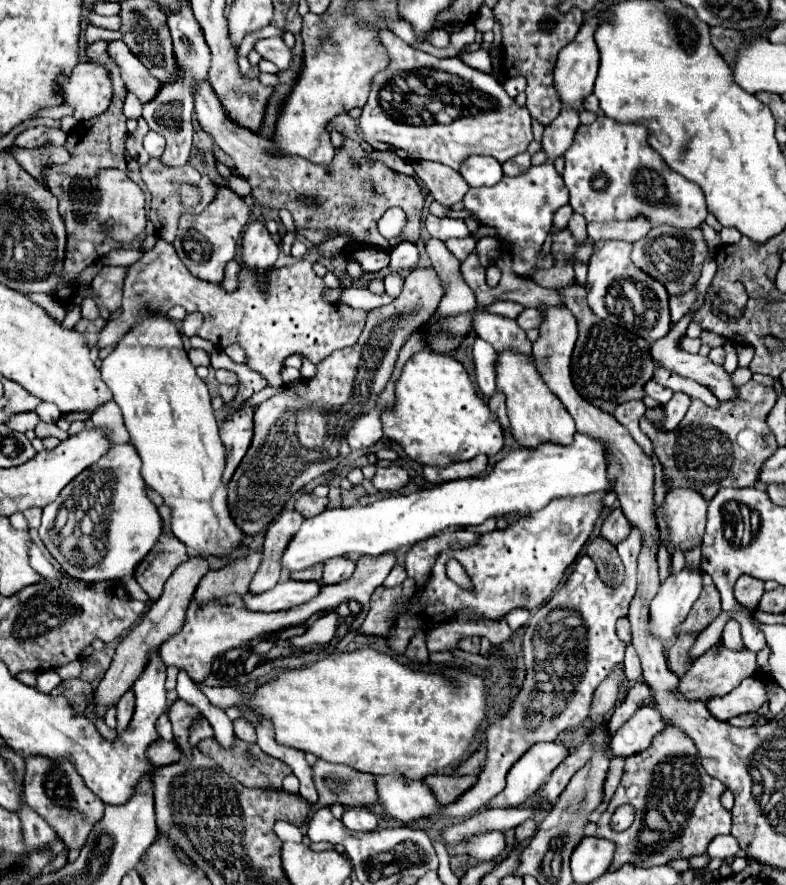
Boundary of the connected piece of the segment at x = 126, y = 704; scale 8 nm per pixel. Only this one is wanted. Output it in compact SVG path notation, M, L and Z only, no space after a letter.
M128 690L128 692L120 698L120 702L118 702L118 706L116 706L116 720L118 720L118 724L116 724L116 734L124 732L124 728L128 728L132 716L134 716L134 692Z

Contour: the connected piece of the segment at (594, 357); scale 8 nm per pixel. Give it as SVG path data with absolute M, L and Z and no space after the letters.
M574 284L572 288L560 290L560 294L568 310L578 320L578 340L572 354L572 382L578 394L592 406L606 410L610 414L614 414L614 410L628 400L638 400L638 398L642 400L644 398L642 388L652 378L656 368L648 352L650 344L644 338L624 330L622 326L618 328L612 322L600 320L586 302L588 296L586 288Z

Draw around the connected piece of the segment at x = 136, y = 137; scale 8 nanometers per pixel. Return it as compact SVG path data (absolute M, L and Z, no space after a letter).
M143 117L138 118L138 124L140 124L140 130L136 130L134 134L130 134L130 138L126 142L126 148L128 148L128 152L130 152L130 156L134 160L138 160L140 164L144 164L144 162L148 162L148 154L146 154L146 150L142 146L142 138L144 138L150 129Z

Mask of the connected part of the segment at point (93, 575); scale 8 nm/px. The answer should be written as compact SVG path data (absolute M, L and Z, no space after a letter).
M130 442L112 446L106 456L102 456L96 464L92 464L92 468L86 468L80 474L80 480L84 482L84 496L88 496L90 508L108 514L108 538L102 538L106 540L106 552L102 560L92 564L90 568L76 568L70 564L64 570L74 578L84 580L86 584L132 576L136 566L144 560L144 556L152 550L162 534L162 518L158 514L158 508L146 494L146 484L140 476L140 456L136 448Z

